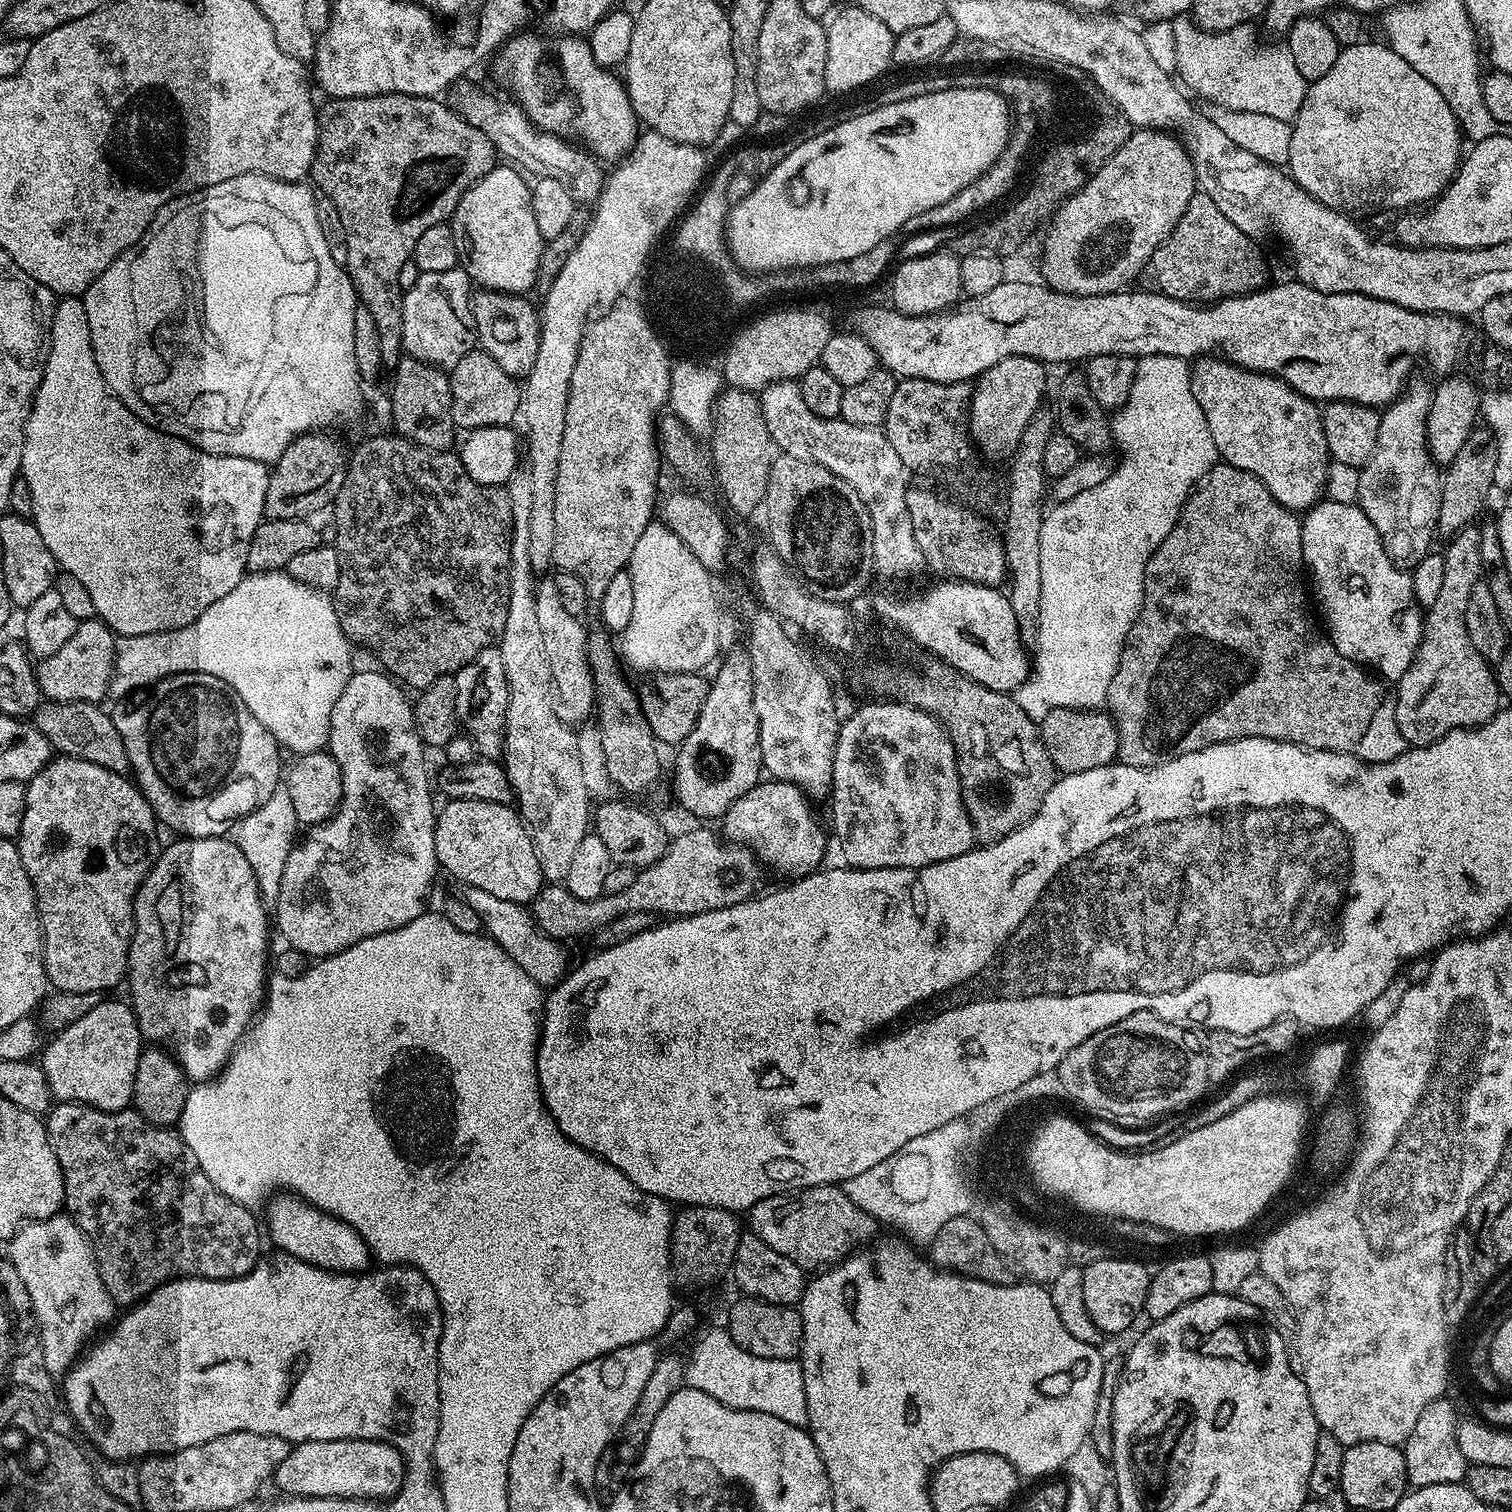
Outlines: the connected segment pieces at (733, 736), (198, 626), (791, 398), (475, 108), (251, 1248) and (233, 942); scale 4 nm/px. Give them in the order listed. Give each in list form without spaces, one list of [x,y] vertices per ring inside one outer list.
[[[747,647],[732,648],[728,652],[728,657],[724,661],[719,661],[720,669],[716,672],[716,677],[711,677],[708,685],[708,693],[706,694],[706,702],[702,702],[702,710],[698,714],[698,718],[694,722],[694,726],[690,730],[690,734],[686,734],[686,738],[680,745],[676,756],[676,765],[672,768],[672,792],[676,795],[676,800],[689,812],[692,816],[701,816],[701,821],[712,822],[715,818],[723,817],[724,812],[731,804],[738,802],[738,798],[742,798],[742,794],[746,794],[746,790],[750,790],[755,784],[761,783],[762,773],[764,772],[764,763],[762,762],[762,746],[760,745],[760,731],[758,730],[758,714],[754,714],[754,670],[752,663],[748,657]]]
[[[277,570],[275,572],[258,572],[255,574],[245,575],[242,582],[238,582],[238,586],[234,586],[234,590],[230,590],[230,594],[226,594],[226,598],[218,598],[218,602],[214,602],[214,606],[210,606],[207,610],[199,616],[196,621],[190,626],[185,628],[176,628],[173,632],[155,632],[154,634],[142,634],[141,636],[122,636],[116,641],[116,663],[114,665],[114,680],[124,692],[132,692],[135,688],[147,689],[149,686],[158,683],[160,680],[165,680],[167,676],[173,676],[174,674],[182,674],[183,672],[201,672],[202,674],[214,674],[214,678],[222,678],[222,682],[226,682],[234,690],[234,694],[238,694],[238,698],[242,698],[242,702],[246,702],[246,710],[250,710],[250,714],[254,714],[254,718],[258,718],[258,722],[262,722],[262,726],[266,726],[266,730],[270,730],[272,737],[276,739],[277,744],[281,749],[292,751],[292,754],[303,754],[305,752],[319,752],[327,749],[328,735],[330,734],[330,714],[334,710],[334,702],[338,702],[339,696],[342,695],[342,690],[346,690],[346,682],[350,682],[354,671],[354,665],[352,665],[352,648],[347,636],[344,635],[342,626],[338,622],[338,614],[336,613],[335,603],[325,593],[310,587],[308,584],[304,584],[301,580],[295,580],[293,576],[288,575],[287,571]]]
[[[779,380],[768,384],[758,396],[762,418],[766,418],[766,430],[770,430],[773,445],[783,455],[806,458],[818,466],[826,466],[838,478],[842,478],[862,498],[870,514],[872,549],[876,559],[875,571],[884,576],[900,576],[908,572],[912,564],[921,563],[918,542],[914,542],[914,530],[910,526],[910,510],[906,510],[906,494],[910,487],[902,458],[898,458],[894,446],[880,428],[854,426],[839,418],[822,418],[806,406],[802,390],[795,380]]]
[[[468,78],[457,80],[446,93],[446,103],[463,120],[470,122],[470,126],[482,130],[482,134],[486,134],[486,138],[490,138],[497,153],[503,159],[504,156],[508,159],[505,161],[519,166],[525,173],[533,172],[533,177],[545,176],[562,182],[562,186],[566,186],[566,190],[570,190],[577,205],[588,206],[599,200],[600,191],[604,188],[606,172],[605,169],[600,169],[602,164],[597,157],[589,154],[583,147],[569,142],[563,136],[555,136],[552,132],[541,132],[528,119],[519,104],[515,102],[503,104],[502,101],[495,100],[488,93],[475,88],[470,81],[471,79]]]
[[[67,1102],[57,1103],[47,1113],[46,1127],[48,1141],[58,1158],[60,1169],[64,1175],[64,1208],[67,1215],[71,1216],[75,1224],[84,1231],[88,1243],[92,1245],[98,1274],[110,1294],[113,1305],[131,1306],[136,1301],[143,1300],[155,1288],[161,1288],[168,1281],[177,1278],[200,1276],[204,1280],[233,1280],[239,1276],[244,1276],[262,1259],[262,1251],[260,1252],[262,1228],[261,1225],[260,1228],[256,1225],[256,1220],[252,1217],[255,1216],[253,1209],[244,1208],[217,1190],[214,1182],[210,1182],[210,1178],[206,1178],[202,1166],[198,1166],[198,1158],[194,1158],[194,1150],[190,1150],[190,1146],[186,1146],[186,1142],[172,1128],[160,1128],[156,1124],[151,1124],[145,1116],[141,1116],[131,1107],[123,1108],[120,1112],[103,1112],[90,1107],[89,1104],[70,1104]]]
[[[211,836],[210,838],[202,838],[201,840],[194,840],[191,838],[177,839],[177,844],[172,844],[163,849],[157,855],[156,863],[152,865],[148,872],[148,877],[140,883],[140,889],[136,891],[136,911],[134,913],[134,927],[132,929],[132,945],[128,951],[128,971],[126,973],[126,985],[128,984],[128,992],[132,995],[130,999],[130,1007],[132,1013],[136,1016],[136,1021],[140,1027],[140,1035],[145,1041],[151,1042],[153,1045],[159,1046],[169,1052],[172,1057],[180,1064],[180,1069],[184,1071],[185,1077],[192,1082],[208,1082],[220,1075],[224,1070],[225,1064],[228,1062],[228,1057],[231,1056],[232,1051],[236,1048],[236,1043],[244,1039],[244,1034],[248,1030],[250,1021],[257,1015],[258,1009],[261,1007],[264,993],[266,991],[266,973],[270,968],[270,952],[268,956],[268,928],[270,932],[270,916],[264,913],[264,904],[260,901],[260,884],[256,881],[256,872],[252,869],[252,860],[246,854],[242,854],[242,850],[238,850],[235,840],[225,838],[224,836]]]

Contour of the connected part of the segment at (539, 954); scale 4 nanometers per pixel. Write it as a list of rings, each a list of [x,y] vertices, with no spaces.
[[[465,887],[463,891],[462,899],[478,914],[481,929],[495,940],[498,946],[502,946],[502,950],[506,950],[506,954],[510,954],[510,958],[514,958],[514,962],[517,962],[536,984],[542,988],[551,988],[562,981],[570,968],[568,954],[561,945],[563,943],[542,932],[523,905],[506,902],[506,898],[498,898],[486,890]]]

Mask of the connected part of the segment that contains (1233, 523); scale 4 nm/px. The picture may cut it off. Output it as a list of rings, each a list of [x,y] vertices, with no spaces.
[[[1217,462],[1196,483],[1196,487],[1189,494],[1184,508],[1180,511],[1174,530],[1170,530],[1162,546],[1158,546],[1158,550],[1146,566],[1144,603],[1141,604],[1140,613],[1136,615],[1136,620],[1124,639],[1124,649],[1120,651],[1120,661],[1110,682],[1106,708],[1118,730],[1119,763],[1139,768],[1153,768],[1170,762],[1182,754],[1190,754],[1215,744],[1225,744],[1242,738],[1266,738],[1296,744],[1300,748],[1355,753],[1358,742],[1362,742],[1362,734],[1366,734],[1366,726],[1370,726],[1370,718],[1374,718],[1374,710],[1378,710],[1380,705],[1381,681],[1365,671],[1361,665],[1350,662],[1350,658],[1342,658],[1342,654],[1338,654],[1332,641],[1318,627],[1313,609],[1312,612],[1308,609],[1310,596],[1309,593],[1308,596],[1304,593],[1305,577],[1304,580],[1300,577],[1300,571],[1303,573],[1306,568],[1302,554],[1300,526],[1301,521],[1293,509],[1282,506],[1278,498],[1274,498],[1274,494],[1266,490],[1260,479],[1238,466]]]

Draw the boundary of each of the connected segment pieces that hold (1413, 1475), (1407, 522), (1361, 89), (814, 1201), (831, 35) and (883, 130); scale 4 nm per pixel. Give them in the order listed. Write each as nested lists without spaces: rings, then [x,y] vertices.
[[[1448,1398],[1430,1402],[1430,1406],[1422,1410],[1414,1430],[1410,1430],[1410,1438],[1402,1445],[1406,1458],[1406,1474],[1412,1488],[1425,1488],[1435,1484],[1459,1484],[1467,1477],[1470,1465],[1458,1447],[1460,1421],[1461,1417],[1456,1416],[1456,1408]]]
[[[1411,388],[1401,392],[1381,413],[1375,451],[1360,468],[1357,500],[1378,530],[1384,549],[1404,566],[1415,566],[1433,547],[1442,483],[1438,465],[1428,452],[1428,415],[1433,389]]]
[[[1361,42],[1358,44],[1350,44],[1341,47],[1340,53],[1338,54],[1338,62],[1334,62],[1334,67],[1331,68],[1329,73],[1323,78],[1318,78],[1317,80],[1311,81],[1308,86],[1308,91],[1304,93],[1304,101],[1302,106],[1298,110],[1295,121],[1292,124],[1292,138],[1291,138],[1291,148],[1290,148],[1290,158],[1288,159],[1286,168],[1290,173],[1293,180],[1295,180],[1296,185],[1302,190],[1306,190],[1306,194],[1310,194],[1318,202],[1322,202],[1327,208],[1333,208],[1336,212],[1342,212],[1345,214],[1357,214],[1356,212],[1376,212],[1379,208],[1404,208],[1400,210],[1408,210],[1411,204],[1420,204],[1416,206],[1424,206],[1429,202],[1435,201],[1437,197],[1441,195],[1447,189],[1448,185],[1451,184],[1453,176],[1456,175],[1461,163],[1462,163],[1462,151],[1460,152],[1460,142],[1462,143],[1462,133],[1459,121],[1456,120],[1455,111],[1449,102],[1442,96],[1442,93],[1429,79],[1424,78],[1421,74],[1418,74],[1414,67],[1410,66],[1406,59],[1402,58],[1401,55],[1396,54],[1392,48],[1388,46],[1387,43],[1380,42],[1380,44],[1368,44],[1369,42]]]
[[[835,1184],[789,1190],[771,1196],[754,1205],[751,1216],[751,1235],[760,1236],[766,1246],[778,1250],[778,1254],[786,1254],[786,1258],[805,1270],[824,1270],[840,1263],[865,1247],[877,1235],[878,1229],[877,1220],[866,1214],[866,1210],[854,1206],[854,1202],[846,1198],[843,1187]]]
[[[859,6],[844,8],[838,12],[826,24],[828,37],[824,87],[829,93],[852,92],[855,88],[864,88],[871,80],[878,79],[892,64],[894,34],[889,28],[882,26],[882,22],[874,18],[874,14],[866,14],[866,10]]]
[[[950,88],[939,90],[937,93],[924,94],[922,97],[894,102],[892,105],[880,106],[862,114],[861,117],[852,117],[848,121],[839,122],[832,128],[825,127],[821,131],[817,136],[812,136],[809,140],[802,141],[801,144],[793,143],[786,156],[729,210],[726,225],[726,246],[733,261],[741,269],[765,270],[767,272],[792,269],[807,270],[819,264],[842,262],[850,258],[865,256],[883,240],[892,240],[895,237],[895,232],[899,228],[903,229],[915,215],[922,214],[923,211],[930,210],[932,207],[942,206],[944,202],[949,202],[950,198],[987,171],[1002,155],[1008,144],[1008,139],[1014,131],[1014,112],[1005,96],[993,88]]]

